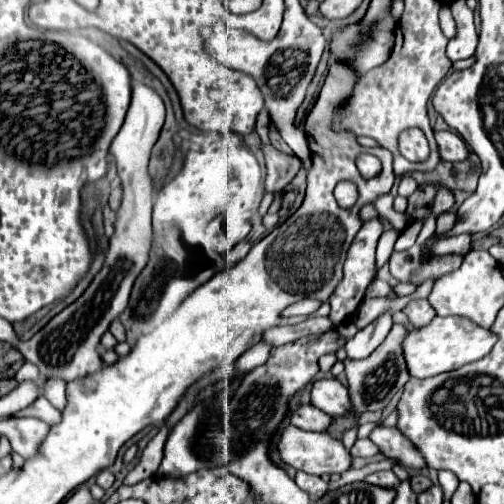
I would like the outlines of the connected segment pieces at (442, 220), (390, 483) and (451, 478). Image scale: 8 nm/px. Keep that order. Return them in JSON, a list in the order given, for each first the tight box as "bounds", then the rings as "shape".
[{"bounds":[437,213,455,235],"shape":[[[445,213],[445,215],[439,215],[437,217],[437,233],[439,235],[443,235],[445,231],[449,231],[449,227],[453,227],[453,223],[455,223],[455,213]]]},{"bounds":[365,471,399,487],"shape":[[[377,471],[377,473],[371,473],[365,477],[367,483],[371,485],[381,485],[381,487],[397,487],[399,485],[399,479],[395,477],[393,471]]]},{"bounds":[439,471,459,499],"shape":[[[439,471],[439,485],[443,489],[443,497],[451,499],[451,495],[455,493],[455,489],[459,485],[459,479],[451,471]]]}]

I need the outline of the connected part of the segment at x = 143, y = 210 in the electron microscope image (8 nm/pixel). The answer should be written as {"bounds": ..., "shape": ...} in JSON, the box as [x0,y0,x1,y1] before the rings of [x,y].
{"bounds":[17,83,165,387],"shape":[[[133,83],[133,97],[131,97],[131,105],[129,105],[125,123],[123,123],[121,131],[117,133],[117,137],[111,143],[111,155],[115,157],[117,173],[119,173],[119,177],[123,181],[123,201],[121,201],[121,207],[117,209],[117,219],[115,219],[115,225],[113,225],[115,227],[115,233],[109,237],[109,247],[105,251],[105,263],[103,263],[101,271],[93,277],[91,285],[85,289],[85,293],[75,303],[71,303],[59,315],[55,315],[29,341],[19,341],[17,343],[17,349],[23,353],[25,361],[37,365],[39,375],[41,375],[41,381],[37,381],[39,387],[41,387],[41,383],[45,379],[63,379],[65,383],[69,383],[69,381],[81,379],[85,375],[93,375],[93,373],[101,371],[101,367],[103,367],[101,355],[97,351],[99,341],[101,341],[103,333],[109,329],[111,321],[117,319],[125,311],[125,307],[129,303],[131,287],[133,287],[135,279],[139,277],[139,273],[143,271],[143,267],[149,261],[149,249],[151,249],[151,239],[153,239],[151,237],[153,183],[151,183],[151,177],[147,173],[147,161],[149,161],[149,153],[151,153],[155,141],[159,139],[159,131],[163,127],[163,121],[165,121],[165,105],[163,105],[161,97],[151,87],[147,87],[143,83]]]}

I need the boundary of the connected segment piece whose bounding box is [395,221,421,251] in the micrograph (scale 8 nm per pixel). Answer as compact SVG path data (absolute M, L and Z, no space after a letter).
M419 221L411 223L411 225L399 235L399 239L397 239L397 243L395 243L395 251L405 251L405 249L409 249L409 247L415 243L419 231L421 231L421 223L419 223Z

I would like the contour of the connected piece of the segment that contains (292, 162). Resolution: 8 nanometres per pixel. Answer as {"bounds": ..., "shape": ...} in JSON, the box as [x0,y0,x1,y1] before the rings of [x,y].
{"bounds":[263,139,301,191],"shape":[[[263,139],[263,153],[267,161],[267,179],[265,189],[267,191],[281,191],[299,171],[301,161],[295,155],[285,155],[273,149],[269,139]]]}

